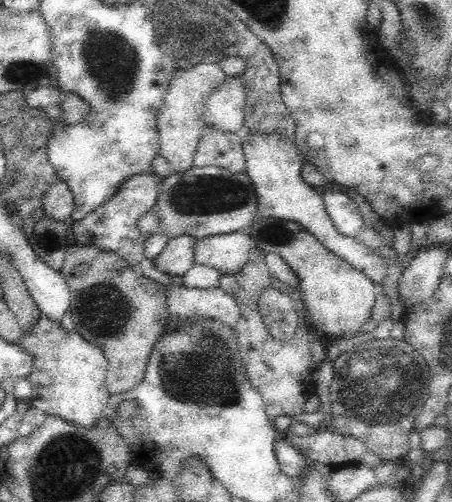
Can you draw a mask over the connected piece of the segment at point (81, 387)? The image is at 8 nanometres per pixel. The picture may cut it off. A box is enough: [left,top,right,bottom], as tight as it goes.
[19,315,111,428]

